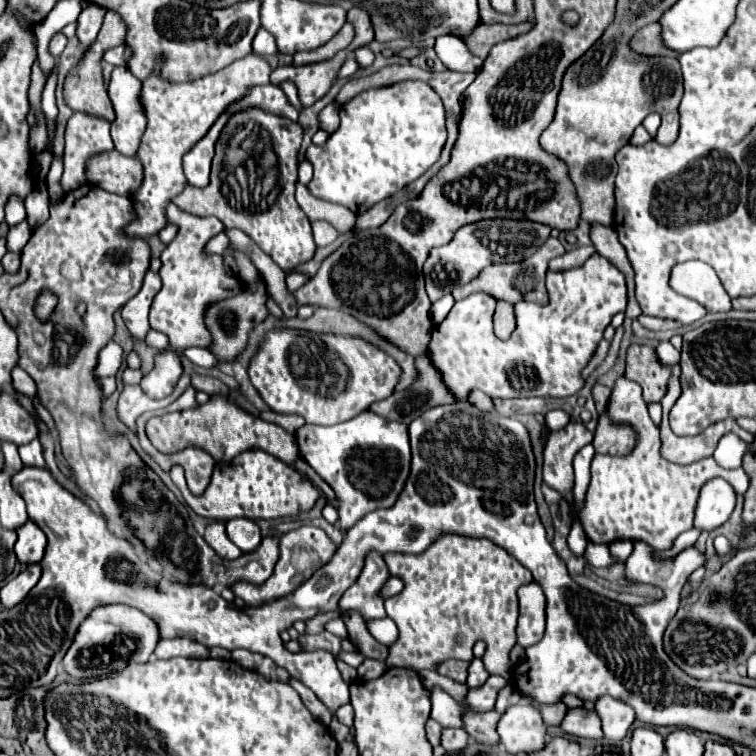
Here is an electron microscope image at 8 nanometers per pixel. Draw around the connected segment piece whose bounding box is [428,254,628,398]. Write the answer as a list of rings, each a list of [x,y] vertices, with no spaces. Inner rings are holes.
[[[600,254],[590,256],[582,266],[570,268],[564,272],[548,272],[546,288],[550,290],[550,304],[532,304],[518,302],[514,306],[516,314],[516,330],[504,342],[494,336],[492,316],[496,312],[496,300],[486,294],[472,294],[454,304],[444,322],[434,326],[432,340],[428,346],[428,354],[432,364],[442,372],[444,382],[458,398],[466,398],[472,388],[482,390],[490,398],[532,398],[532,396],[552,396],[552,398],[568,398],[582,390],[584,378],[582,370],[594,356],[598,342],[604,336],[604,330],[612,322],[612,316],[626,310],[626,280],[624,274],[610,264]]]

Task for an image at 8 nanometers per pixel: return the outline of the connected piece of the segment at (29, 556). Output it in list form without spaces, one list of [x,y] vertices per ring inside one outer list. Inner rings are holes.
[[[32,520],[16,528],[16,534],[18,534],[18,540],[14,544],[14,552],[18,556],[18,562],[22,564],[40,562],[46,548],[46,534]]]

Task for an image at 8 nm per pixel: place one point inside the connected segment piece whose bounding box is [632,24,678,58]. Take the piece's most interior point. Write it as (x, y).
(648, 41)

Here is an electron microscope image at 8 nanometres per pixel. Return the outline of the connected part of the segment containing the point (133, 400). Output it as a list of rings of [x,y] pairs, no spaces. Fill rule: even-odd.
[[[182,374],[174,392],[162,400],[154,400],[148,398],[140,386],[124,386],[122,394],[120,394],[120,402],[118,402],[118,414],[122,418],[124,424],[128,424],[132,430],[136,430],[136,418],[142,416],[144,412],[152,412],[152,410],[162,410],[168,404],[172,404],[186,388],[190,386],[190,376]]]

